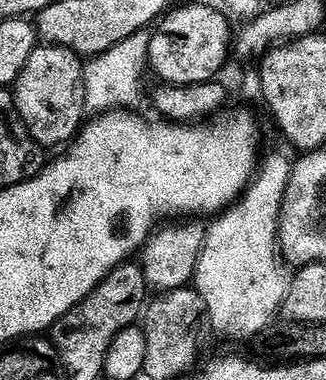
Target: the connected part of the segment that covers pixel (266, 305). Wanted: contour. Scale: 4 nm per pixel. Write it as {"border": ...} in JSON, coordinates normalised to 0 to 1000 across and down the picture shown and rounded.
{"border":[[[874,413],[810,421],[794,463],[736,526],[681,558],[653,595],[638,595],[589,747],[632,800],[656,879],[752,897],[801,874],[810,879],[840,853],[837,832],[859,826],[862,800],[874,795],[880,718],[874,729],[862,711],[850,589],[862,582],[862,537],[890,453],[893,424]]]}

